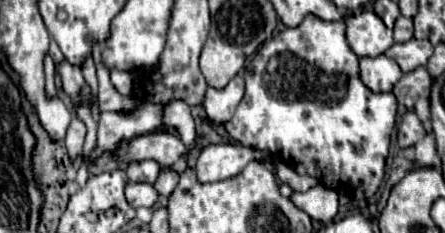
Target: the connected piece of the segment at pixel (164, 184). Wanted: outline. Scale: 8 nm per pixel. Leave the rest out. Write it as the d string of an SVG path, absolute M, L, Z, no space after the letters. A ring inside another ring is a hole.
M160 172L154 188L160 196L170 196L174 192L176 184L178 184L178 174L176 172Z

